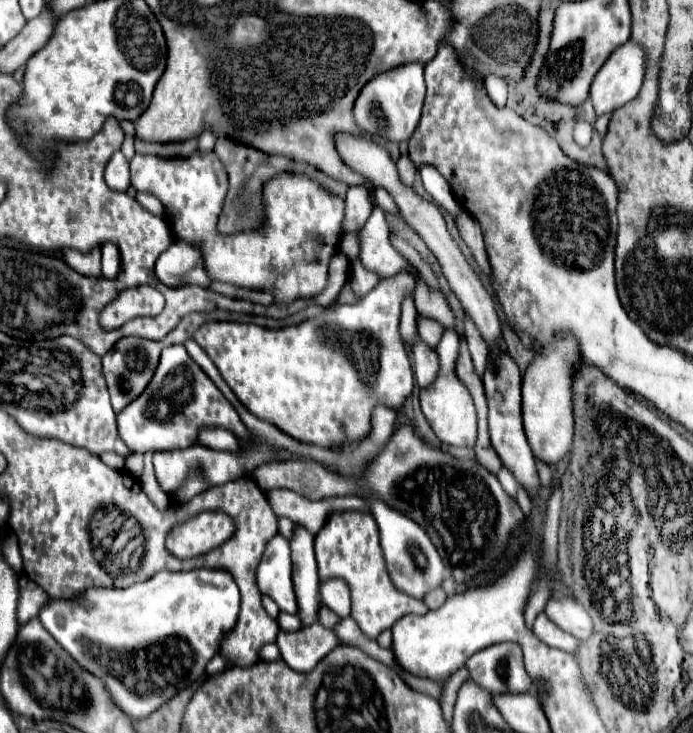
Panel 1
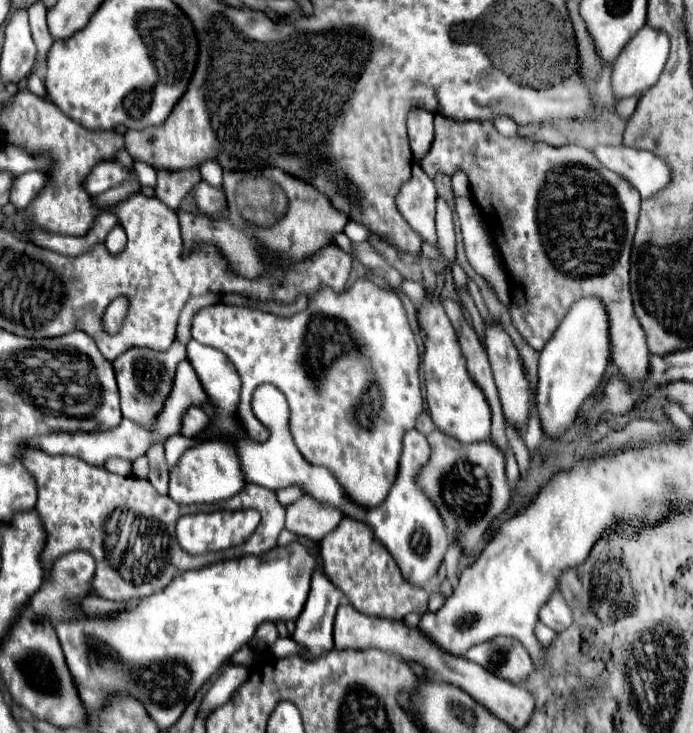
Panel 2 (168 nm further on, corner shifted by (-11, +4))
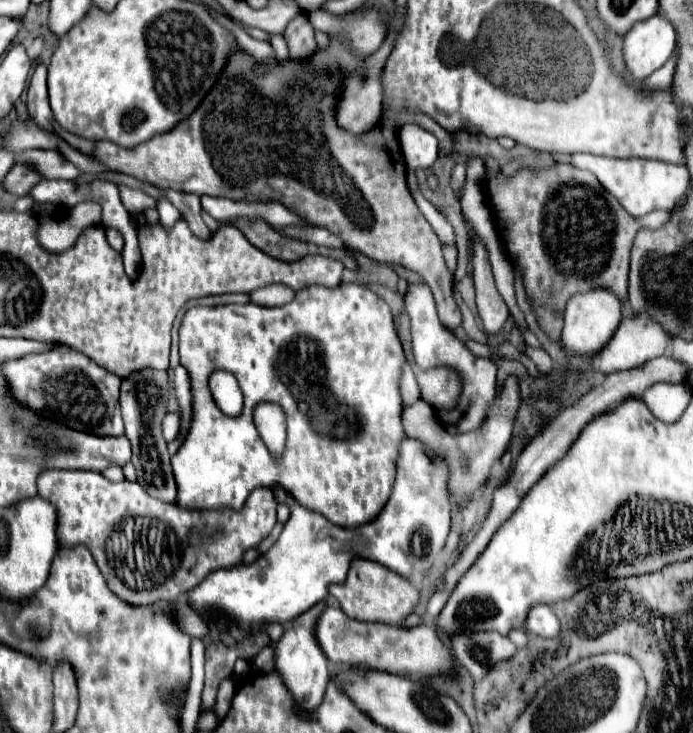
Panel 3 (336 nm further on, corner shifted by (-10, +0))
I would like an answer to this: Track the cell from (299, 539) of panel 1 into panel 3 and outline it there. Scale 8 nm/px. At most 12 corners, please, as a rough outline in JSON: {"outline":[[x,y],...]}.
{"outline":[[325,601],[275,643],[277,671],[299,711],[313,713],[331,679],[315,643]]}

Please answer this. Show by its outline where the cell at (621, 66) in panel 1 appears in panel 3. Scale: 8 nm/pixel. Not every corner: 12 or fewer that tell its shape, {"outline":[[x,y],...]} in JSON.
{"outline":[[665,17],[639,21],[623,39],[627,77],[643,81],[671,59]]}

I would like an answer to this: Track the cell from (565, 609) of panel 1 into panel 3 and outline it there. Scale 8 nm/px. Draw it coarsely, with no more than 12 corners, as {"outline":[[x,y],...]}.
{"outline":[[535,605],[525,627],[533,635],[559,631],[549,607]]}

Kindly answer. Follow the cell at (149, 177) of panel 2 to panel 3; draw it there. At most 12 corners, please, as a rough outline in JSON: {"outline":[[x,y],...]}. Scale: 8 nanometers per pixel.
{"outline":[[165,197],[157,199],[159,219],[171,227],[181,217]]}

